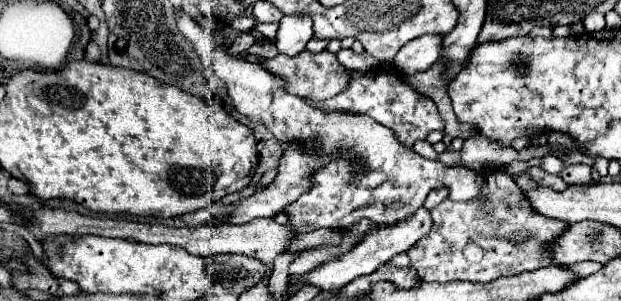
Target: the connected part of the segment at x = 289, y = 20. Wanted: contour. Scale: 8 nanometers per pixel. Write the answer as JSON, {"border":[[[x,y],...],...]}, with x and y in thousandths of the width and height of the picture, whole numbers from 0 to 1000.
{"border":[[[459,53],[449,73],[443,153],[449,179],[475,186],[491,166],[494,140],[504,126],[504,73],[494,53]]]}

